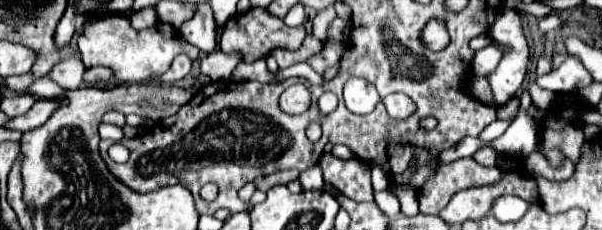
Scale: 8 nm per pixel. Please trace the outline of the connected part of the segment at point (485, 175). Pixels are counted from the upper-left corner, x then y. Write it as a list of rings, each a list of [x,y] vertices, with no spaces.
[[[461,158],[451,164],[443,164],[421,188],[419,210],[423,214],[439,214],[455,192],[473,186],[487,186],[499,180],[499,168],[483,168],[473,158]]]

